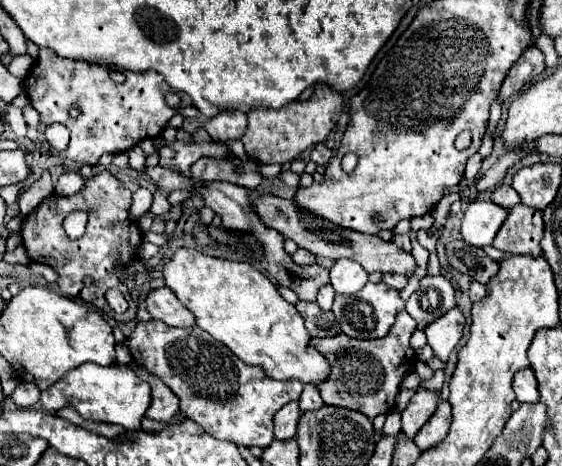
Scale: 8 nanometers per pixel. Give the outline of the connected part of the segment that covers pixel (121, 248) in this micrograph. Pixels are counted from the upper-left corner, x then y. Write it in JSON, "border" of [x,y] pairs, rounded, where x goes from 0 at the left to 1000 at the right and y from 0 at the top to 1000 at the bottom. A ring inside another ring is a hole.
{"border":[[[185,367],[178,376],[160,380],[153,388],[153,401],[135,418],[82,423],[53,461],[43,466],[39,496],[36,496],[50,552],[57,560],[68,560],[68,564],[78,564],[78,569],[89,569],[93,577],[100,577],[100,586],[103,586],[100,612],[107,616],[110,633],[139,637],[153,650],[164,650],[214,693],[242,685],[238,642],[224,637],[231,659],[224,672],[210,676],[189,650],[185,629],[196,616],[214,612],[214,603],[206,599],[206,577],[246,556],[246,530],[253,526],[253,496],[231,466],[231,436],[235,436],[235,414],[224,401],[217,401],[217,393],[199,371]],[[128,453],[157,457],[153,500],[135,517],[128,517],[110,487],[114,466]],[[149,594],[164,599],[160,616],[149,612]]]}

